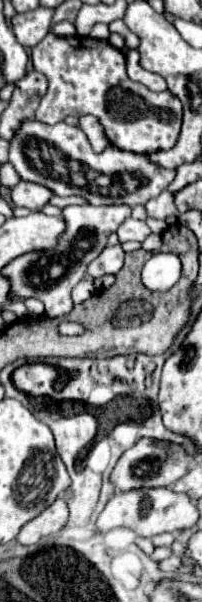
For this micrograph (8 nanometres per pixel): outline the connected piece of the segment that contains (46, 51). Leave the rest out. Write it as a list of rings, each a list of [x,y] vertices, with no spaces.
[[[49,32],[35,48],[33,48],[33,66],[37,72],[45,74],[49,80],[49,90],[43,96],[35,116],[39,122],[57,124],[65,116],[83,116],[91,114],[101,120],[105,126],[105,134],[109,142],[121,150],[151,154],[157,150],[169,150],[175,146],[179,128],[181,128],[181,102],[171,92],[151,92],[139,82],[131,82],[125,72],[125,56],[109,46],[107,42],[93,40],[89,36],[73,36],[73,38],[59,38]]]

